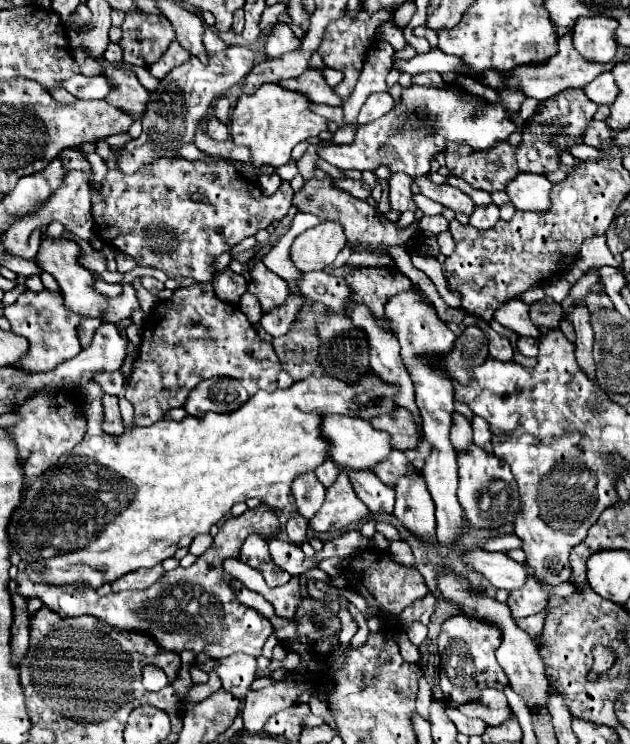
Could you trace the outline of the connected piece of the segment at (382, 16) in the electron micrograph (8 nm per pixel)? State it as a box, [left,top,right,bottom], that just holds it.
[319,11,393,91]

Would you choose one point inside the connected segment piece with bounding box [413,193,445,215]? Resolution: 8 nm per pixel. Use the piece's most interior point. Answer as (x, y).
(429, 207)

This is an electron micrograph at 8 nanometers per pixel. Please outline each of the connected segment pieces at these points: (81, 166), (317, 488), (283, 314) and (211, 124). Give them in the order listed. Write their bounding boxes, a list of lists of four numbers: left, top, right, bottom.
[[61,149,91,181],[291,473,327,521],[261,295,303,337],[207,117,229,141]]

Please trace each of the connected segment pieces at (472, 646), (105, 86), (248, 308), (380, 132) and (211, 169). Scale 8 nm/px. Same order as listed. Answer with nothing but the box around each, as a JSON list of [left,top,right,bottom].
[[437,615,509,709],[63,73,113,99],[239,293,261,325],[317,85,525,177],[91,147,293,279]]

